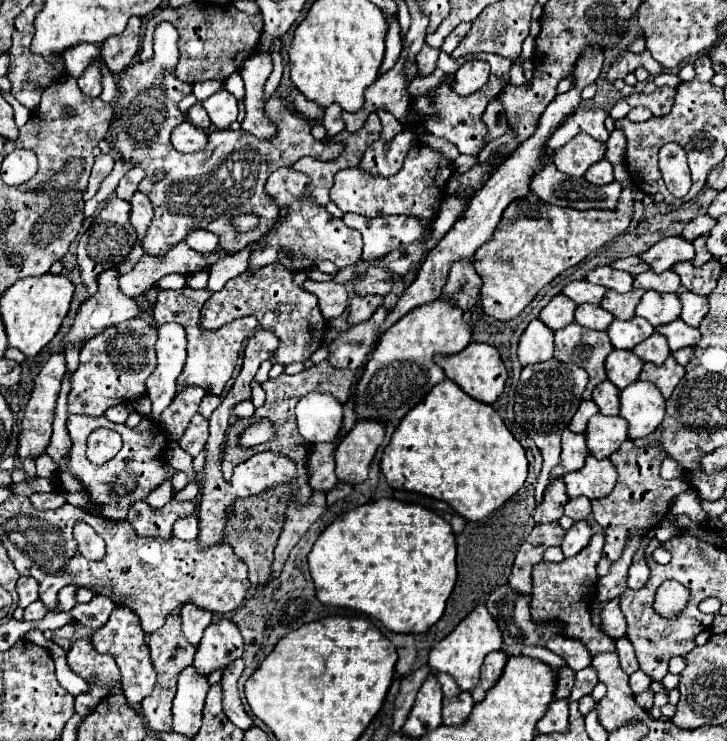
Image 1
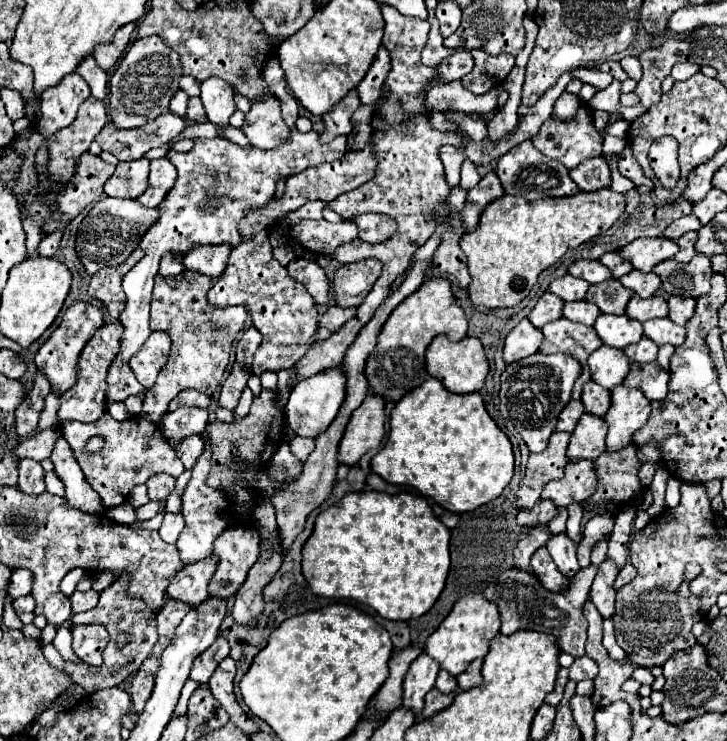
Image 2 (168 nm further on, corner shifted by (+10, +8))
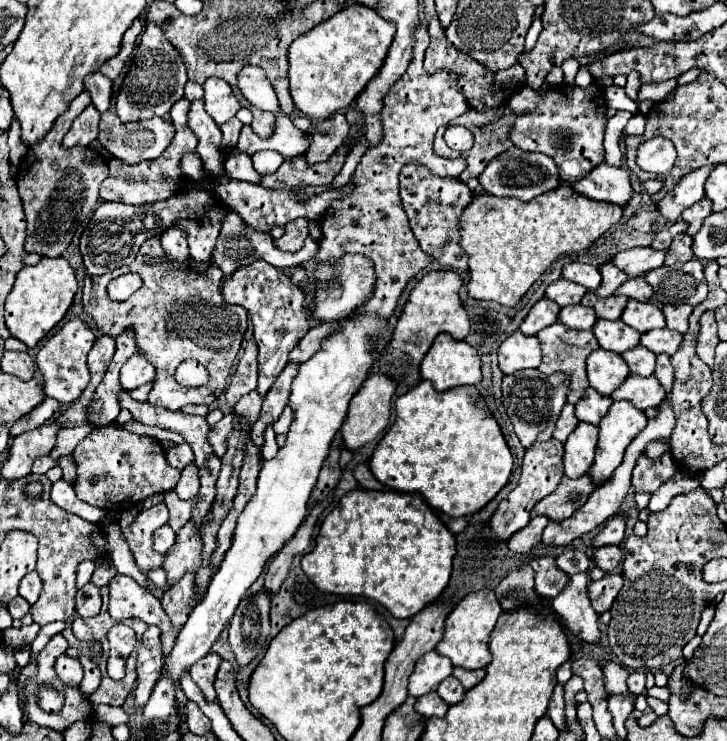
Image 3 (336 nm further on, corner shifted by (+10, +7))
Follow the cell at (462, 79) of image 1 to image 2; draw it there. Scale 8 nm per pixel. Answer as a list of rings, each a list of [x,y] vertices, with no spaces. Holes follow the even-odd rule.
[[[382,6],[382,14],[386,20],[386,32],[384,32],[382,44],[390,54],[392,70],[386,78],[386,88],[390,92],[388,92],[384,104],[378,106],[374,110],[374,116],[372,116],[372,146],[374,146],[374,154],[376,154],[376,162],[378,162],[376,174],[370,182],[366,182],[364,186],[360,186],[348,194],[342,194],[340,198],[332,200],[332,204],[328,204],[328,206],[336,214],[340,214],[344,220],[354,220],[356,216],[366,214],[366,212],[386,214],[392,220],[396,220],[398,228],[396,228],[394,236],[388,238],[386,242],[368,244],[362,240],[354,240],[354,242],[342,244],[338,250],[334,250],[332,258],[338,262],[364,260],[364,258],[380,260],[382,262],[382,278],[376,280],[374,290],[368,292],[364,302],[358,306],[354,318],[350,318],[336,334],[332,334],[332,338],[328,338],[324,342],[314,342],[308,348],[308,352],[294,364],[296,378],[294,378],[292,386],[304,378],[316,374],[316,372],[338,366],[342,362],[346,350],[356,340],[358,332],[364,328],[364,324],[370,322],[370,318],[374,316],[378,306],[390,296],[392,282],[412,266],[416,250],[434,234],[436,226],[432,226],[432,222],[428,222],[428,218],[424,218],[424,210],[432,210],[432,206],[436,206],[436,202],[440,202],[440,198],[446,198],[448,190],[450,190],[446,176],[444,176],[442,160],[438,156],[438,148],[446,142],[446,136],[442,132],[434,130],[428,122],[430,116],[428,116],[428,110],[424,106],[424,90],[428,88],[428,84],[434,78],[440,78],[440,82],[444,82],[444,84],[452,82],[452,80],[460,80],[462,76],[466,76],[472,70],[474,58],[470,52],[462,50],[462,52],[454,52],[448,58],[444,58],[438,66],[428,68],[420,62],[420,52],[425,47],[426,38],[428,38],[428,22],[418,20],[418,18],[406,18],[392,6]]]

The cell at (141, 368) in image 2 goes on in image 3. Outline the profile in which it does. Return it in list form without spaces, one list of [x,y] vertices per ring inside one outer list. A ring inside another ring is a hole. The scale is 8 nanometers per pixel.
[[[136,353],[124,363],[124,367],[120,371],[120,383],[126,391],[132,391],[140,385],[152,383],[154,375],[156,375],[156,369],[152,367],[152,363],[148,359],[144,359],[144,355]]]

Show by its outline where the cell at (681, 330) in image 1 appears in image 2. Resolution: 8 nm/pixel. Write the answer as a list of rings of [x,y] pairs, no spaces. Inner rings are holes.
[[[656,318],[656,320],[644,322],[644,336],[648,336],[658,346],[664,346],[664,344],[680,346],[686,338],[686,330],[682,326],[676,326],[670,318],[660,318],[660,320]]]

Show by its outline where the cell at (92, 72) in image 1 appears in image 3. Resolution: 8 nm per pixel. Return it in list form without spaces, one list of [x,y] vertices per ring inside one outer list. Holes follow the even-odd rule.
[[[82,91],[68,105],[68,111],[64,111],[64,115],[56,119],[56,123],[44,135],[44,139],[40,139],[40,143],[34,143],[28,149],[26,157],[20,163],[20,175],[16,177],[16,185],[28,219],[28,253],[40,253],[42,257],[60,257],[62,251],[70,245],[78,225],[98,203],[98,187],[108,177],[108,161],[90,147],[64,149],[60,145],[67,133],[65,123],[72,123],[88,103],[90,95],[88,91]]]

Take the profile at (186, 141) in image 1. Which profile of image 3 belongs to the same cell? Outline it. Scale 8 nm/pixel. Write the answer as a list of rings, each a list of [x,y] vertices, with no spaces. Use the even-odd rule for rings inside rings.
[[[106,111],[102,113],[100,119],[100,133],[98,133],[98,143],[116,159],[128,163],[128,165],[136,165],[140,161],[146,159],[156,159],[162,155],[162,151],[168,147],[168,143],[172,141],[174,135],[174,127],[170,121],[160,119],[160,117],[152,117],[152,119],[144,119],[144,121],[134,121],[134,123],[120,123],[120,119],[116,117],[114,111]]]

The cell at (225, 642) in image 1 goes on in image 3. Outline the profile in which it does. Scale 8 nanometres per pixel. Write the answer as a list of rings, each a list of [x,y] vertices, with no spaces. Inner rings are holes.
[[[208,653],[206,657],[202,657],[192,669],[190,675],[194,679],[194,683],[204,691],[208,701],[216,699],[216,691],[214,691],[214,679],[216,679],[216,671],[220,667],[222,659],[216,653]]]

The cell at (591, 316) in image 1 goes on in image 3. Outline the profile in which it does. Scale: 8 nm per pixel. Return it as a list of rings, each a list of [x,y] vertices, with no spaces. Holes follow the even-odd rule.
[[[566,305],[560,309],[560,321],[570,329],[592,329],[596,323],[596,315],[590,307]]]

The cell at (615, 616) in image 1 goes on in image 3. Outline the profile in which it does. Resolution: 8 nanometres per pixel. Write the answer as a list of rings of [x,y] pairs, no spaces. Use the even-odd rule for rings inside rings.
[[[606,545],[594,551],[594,559],[604,573],[612,573],[622,561],[622,549],[618,545]]]

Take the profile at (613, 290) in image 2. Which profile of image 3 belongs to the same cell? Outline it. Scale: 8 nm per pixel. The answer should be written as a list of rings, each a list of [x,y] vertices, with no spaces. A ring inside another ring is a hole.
[[[586,293],[582,297],[582,305],[592,307],[596,311],[596,317],[602,319],[620,319],[624,307],[628,303],[628,297],[618,297],[618,295],[610,295],[608,299],[600,299],[596,293]]]

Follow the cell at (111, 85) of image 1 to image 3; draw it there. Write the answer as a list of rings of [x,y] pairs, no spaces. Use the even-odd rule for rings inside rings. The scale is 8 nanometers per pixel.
[[[100,71],[88,75],[84,79],[84,89],[90,93],[92,97],[92,105],[104,113],[110,107],[110,97],[112,97],[112,81],[108,77],[104,77]]]

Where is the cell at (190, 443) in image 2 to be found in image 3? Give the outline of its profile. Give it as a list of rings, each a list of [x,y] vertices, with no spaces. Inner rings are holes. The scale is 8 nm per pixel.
[[[190,463],[184,471],[182,477],[174,489],[178,493],[180,499],[192,499],[198,495],[200,491],[200,477],[198,477],[198,467],[194,463]]]

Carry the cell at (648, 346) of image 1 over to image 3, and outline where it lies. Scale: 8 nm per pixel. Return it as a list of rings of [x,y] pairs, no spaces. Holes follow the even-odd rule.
[[[634,347],[626,353],[622,353],[624,361],[628,363],[630,371],[636,373],[636,375],[642,375],[642,377],[648,377],[654,373],[654,363],[656,363],[656,355],[652,351],[648,351],[646,347]]]

